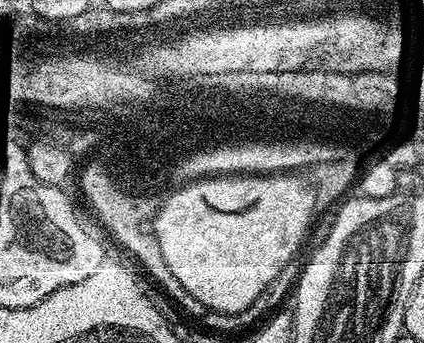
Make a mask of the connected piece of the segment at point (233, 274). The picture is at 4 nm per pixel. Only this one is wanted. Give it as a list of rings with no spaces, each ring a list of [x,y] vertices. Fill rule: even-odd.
[[[214,175],[184,182],[160,202],[154,228],[165,265],[209,311],[240,315],[298,253],[317,204],[312,184],[297,176]]]

